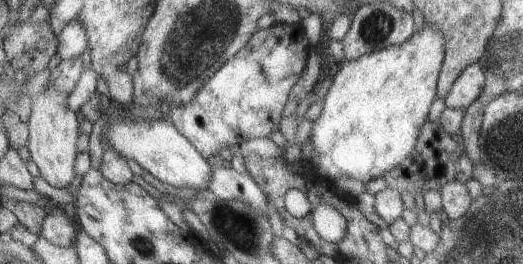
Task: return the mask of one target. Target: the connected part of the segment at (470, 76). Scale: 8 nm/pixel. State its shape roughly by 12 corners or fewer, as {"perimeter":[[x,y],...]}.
{"perimeter":[[468,65],[443,97],[451,109],[465,109],[483,89],[482,67]]}

